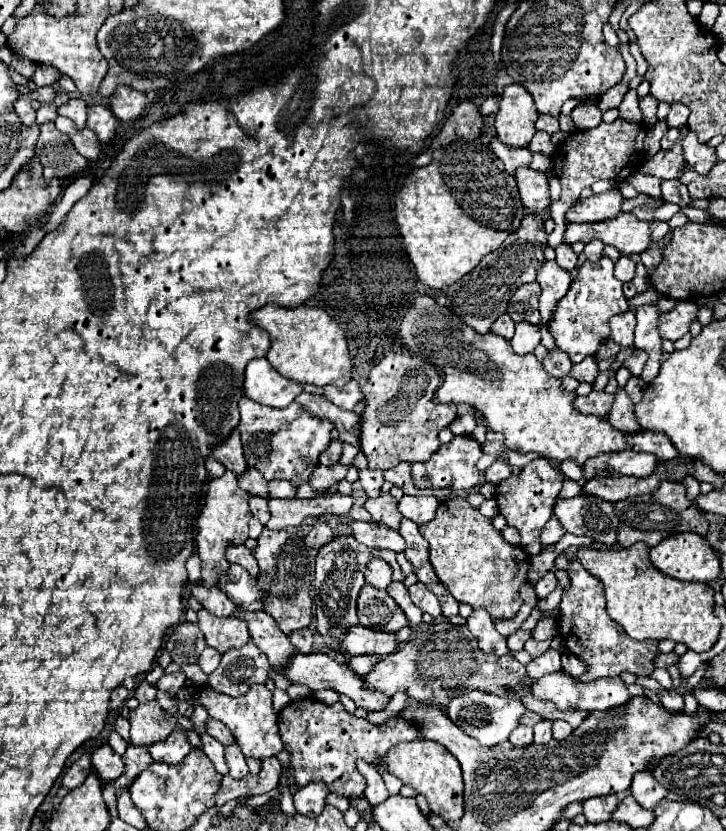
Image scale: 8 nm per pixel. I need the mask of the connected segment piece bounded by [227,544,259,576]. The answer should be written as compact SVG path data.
M239 544L239 546L229 546L229 550L227 550L227 560L229 560L231 564L239 564L239 566L247 568L251 576L257 576L257 574L259 574L259 564L257 564L253 552L251 552L249 548L245 548L243 544Z

